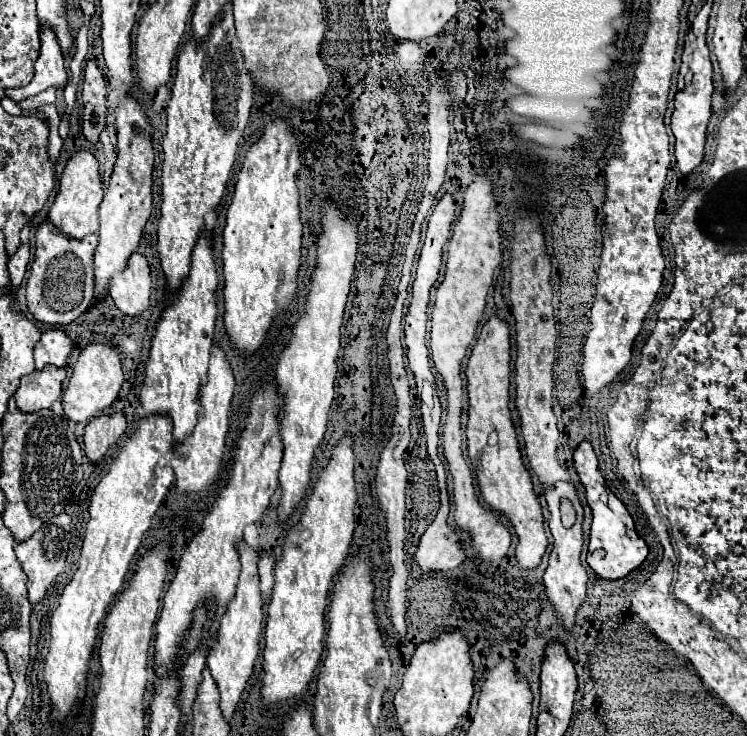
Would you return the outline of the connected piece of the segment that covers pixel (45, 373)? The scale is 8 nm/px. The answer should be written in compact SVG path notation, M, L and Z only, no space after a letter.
M47 367L43 371L33 371L31 375L25 375L15 393L17 407L29 413L51 407L51 403L57 397L61 397L65 377L67 371L55 367Z

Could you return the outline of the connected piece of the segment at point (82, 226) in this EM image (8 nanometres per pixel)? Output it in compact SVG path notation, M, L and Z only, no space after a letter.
M87 149L75 151L63 169L59 193L55 197L55 203L51 205L51 211L49 211L49 221L55 223L65 235L81 239L81 237L95 233L99 229L97 209L99 209L101 199L103 199L103 183L99 177L99 163L97 163L95 155Z

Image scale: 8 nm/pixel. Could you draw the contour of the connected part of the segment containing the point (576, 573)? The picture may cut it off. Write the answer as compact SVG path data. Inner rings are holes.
M567 481L555 483L555 487L547 491L545 499L547 499L547 505L549 505L549 511L551 511L549 529L551 529L551 535L553 535L555 541L553 541L553 551L549 555L549 565L547 565L545 575L543 575L543 585L545 585L545 593L547 593L549 603L553 605L555 615L563 621L563 631L569 633L575 627L575 613L577 613L579 605L583 603L583 599L585 599L585 587L587 587L587 571L585 571L585 567L579 561L581 545L583 545L583 531L581 531L583 509L581 509L581 503L577 499L577 491L575 491L573 483L567 483ZM563 497L567 497L573 503L575 513L577 513L577 521L569 529L563 527L561 513L559 513L559 505L561 505Z

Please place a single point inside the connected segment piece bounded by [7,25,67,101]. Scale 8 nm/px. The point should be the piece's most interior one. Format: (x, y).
(49, 70)

